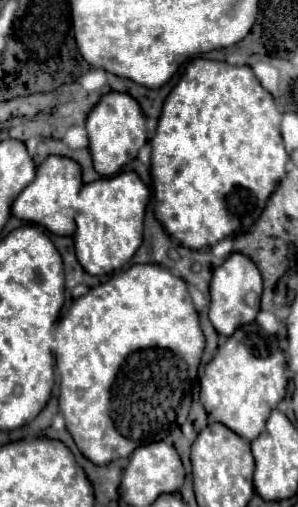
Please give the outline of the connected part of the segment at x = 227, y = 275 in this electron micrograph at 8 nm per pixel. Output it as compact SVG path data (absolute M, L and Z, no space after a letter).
M232 253L212 275L210 283L210 311L208 317L214 329L222 335L232 335L240 325L246 325L256 319L260 311L262 295L262 275L256 263L244 253Z

